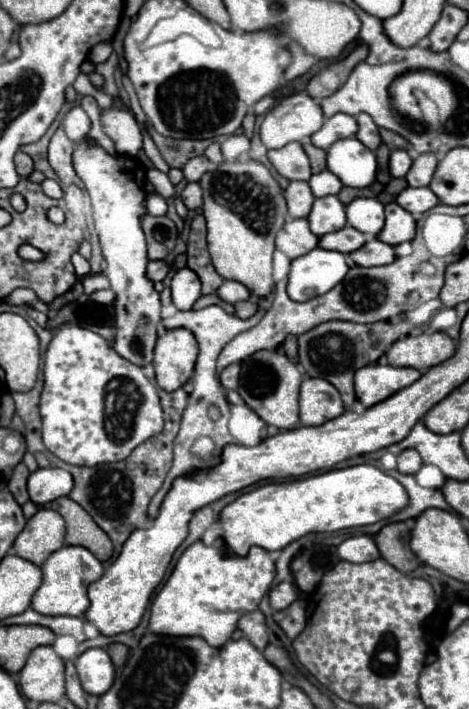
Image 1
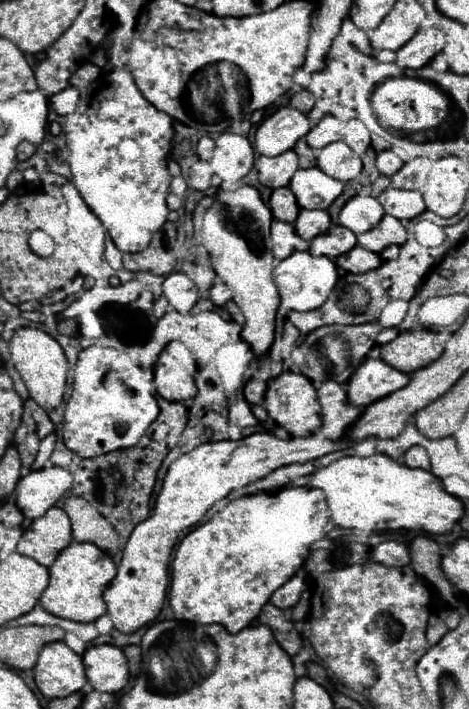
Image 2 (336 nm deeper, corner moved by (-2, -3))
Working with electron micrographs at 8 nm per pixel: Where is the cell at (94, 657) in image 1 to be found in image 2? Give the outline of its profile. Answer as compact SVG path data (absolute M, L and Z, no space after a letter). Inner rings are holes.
M95 645L83 653L87 681L95 691L121 691L127 683L129 665L123 649L115 645Z

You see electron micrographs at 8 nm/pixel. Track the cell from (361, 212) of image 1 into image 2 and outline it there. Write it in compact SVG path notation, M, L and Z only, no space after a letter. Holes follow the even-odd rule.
M359 193L353 199L349 199L349 203L341 209L339 221L341 225L345 225L347 229L359 235L373 229L383 219L383 215L385 215L385 209L375 197Z

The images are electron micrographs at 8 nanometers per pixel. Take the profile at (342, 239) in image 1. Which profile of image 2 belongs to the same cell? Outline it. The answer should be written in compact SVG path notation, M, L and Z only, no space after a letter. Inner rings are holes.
M333 225L327 233L317 235L311 241L311 253L337 257L341 253L347 253L355 245L357 245L357 233L353 233L351 229L345 229L343 225Z

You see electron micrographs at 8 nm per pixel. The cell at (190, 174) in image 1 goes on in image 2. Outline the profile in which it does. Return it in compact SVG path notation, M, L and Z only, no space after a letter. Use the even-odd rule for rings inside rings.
M203 137L203 139L199 139L195 151L197 151L197 155L199 155L201 159L209 161L211 155L213 155L213 145L215 145L215 141L213 141L211 137Z

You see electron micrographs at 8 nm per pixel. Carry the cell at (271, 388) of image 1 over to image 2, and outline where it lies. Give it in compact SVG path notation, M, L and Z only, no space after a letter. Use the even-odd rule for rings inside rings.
M283 371L281 375L273 377L267 383L263 405L269 413L269 417L275 423L283 425L291 435L307 435L321 425L321 413L319 413L321 409L319 409L319 401L317 401L317 391L313 389L311 381L301 373Z

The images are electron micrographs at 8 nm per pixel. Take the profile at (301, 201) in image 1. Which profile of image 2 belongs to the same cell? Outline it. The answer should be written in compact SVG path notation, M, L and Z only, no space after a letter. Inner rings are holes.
M289 187L275 189L275 191L273 191L273 195L271 195L269 205L271 205L273 215L275 215L277 219L287 221L287 223L297 221L299 205L297 205L297 197L293 197L293 191L291 191Z

